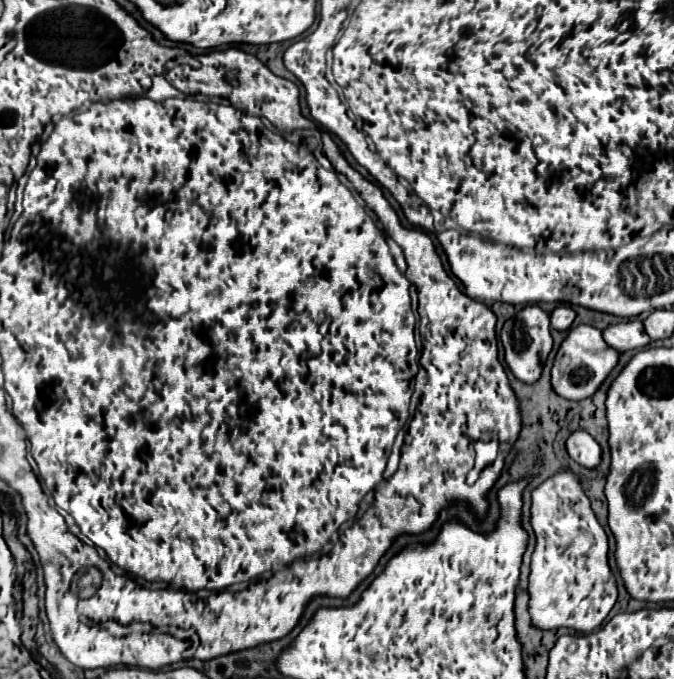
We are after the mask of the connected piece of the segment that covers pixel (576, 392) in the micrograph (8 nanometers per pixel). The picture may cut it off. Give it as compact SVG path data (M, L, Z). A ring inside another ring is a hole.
M576 326L568 332L554 358L554 366L550 370L550 384L554 392L558 392L558 396L566 400L584 400L598 390L598 386L604 382L604 378L610 374L616 362L618 362L618 352L606 346L606 342L602 340L602 332L598 328Z

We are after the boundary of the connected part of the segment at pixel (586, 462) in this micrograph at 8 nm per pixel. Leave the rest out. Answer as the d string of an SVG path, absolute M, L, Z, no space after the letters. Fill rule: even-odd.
M572 432L566 440L566 450L568 450L570 458L576 460L580 466L594 468L600 464L602 450L588 432Z

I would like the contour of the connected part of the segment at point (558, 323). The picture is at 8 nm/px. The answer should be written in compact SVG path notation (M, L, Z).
M558 306L550 314L550 324L554 330L570 330L574 318L576 318L576 312L570 306Z

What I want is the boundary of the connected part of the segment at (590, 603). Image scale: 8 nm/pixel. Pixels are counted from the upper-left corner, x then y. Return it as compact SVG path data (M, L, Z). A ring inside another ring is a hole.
M560 470L532 490L530 526L536 536L528 578L530 624L534 624L538 630L572 628L584 634L594 632L612 610L618 590L614 574L608 566L608 536L592 512L590 500L584 494L580 478L572 470Z

